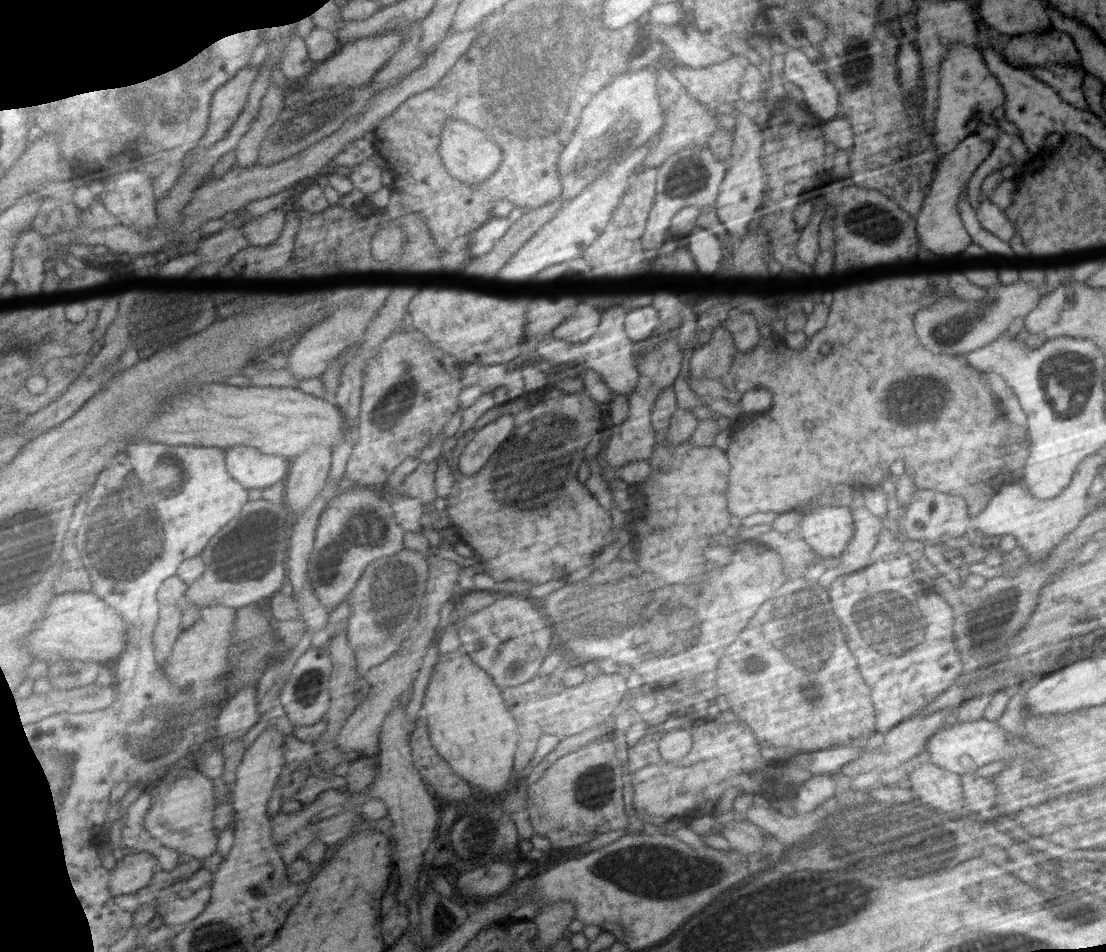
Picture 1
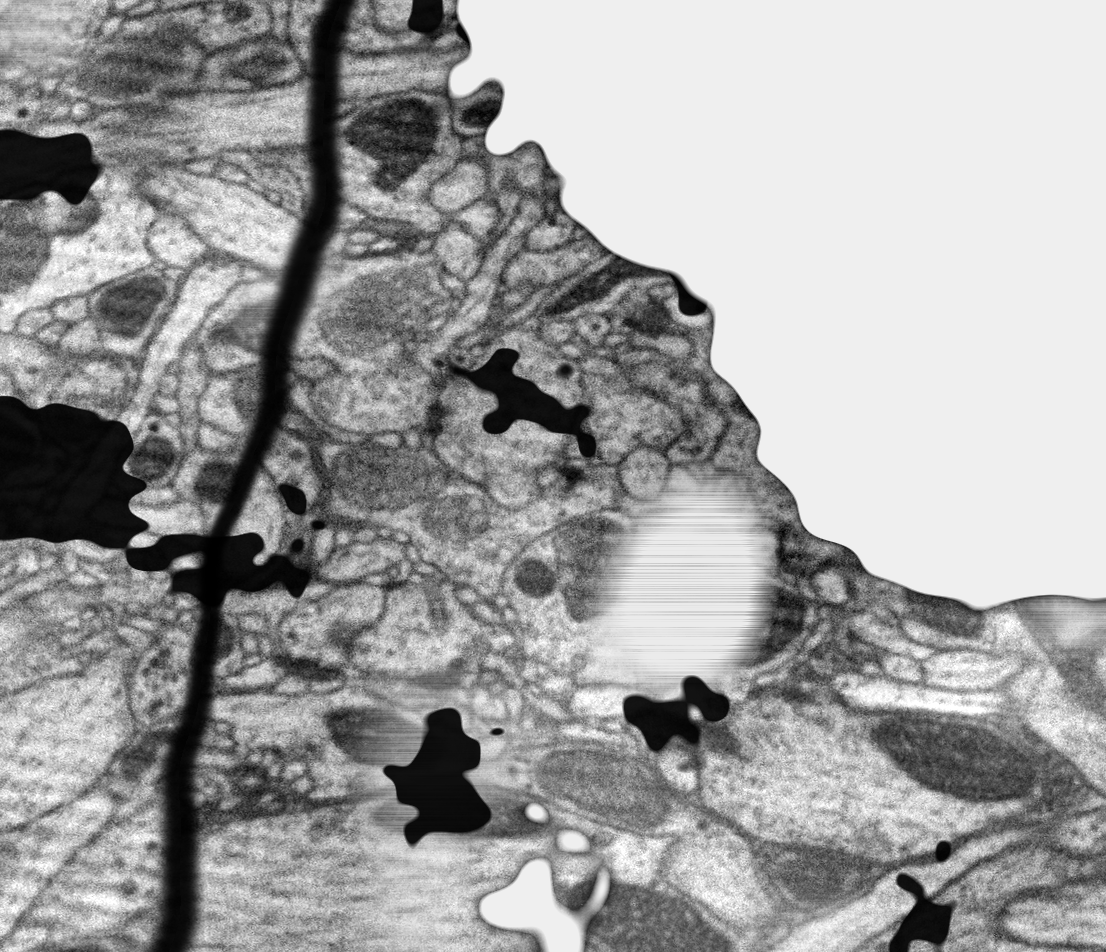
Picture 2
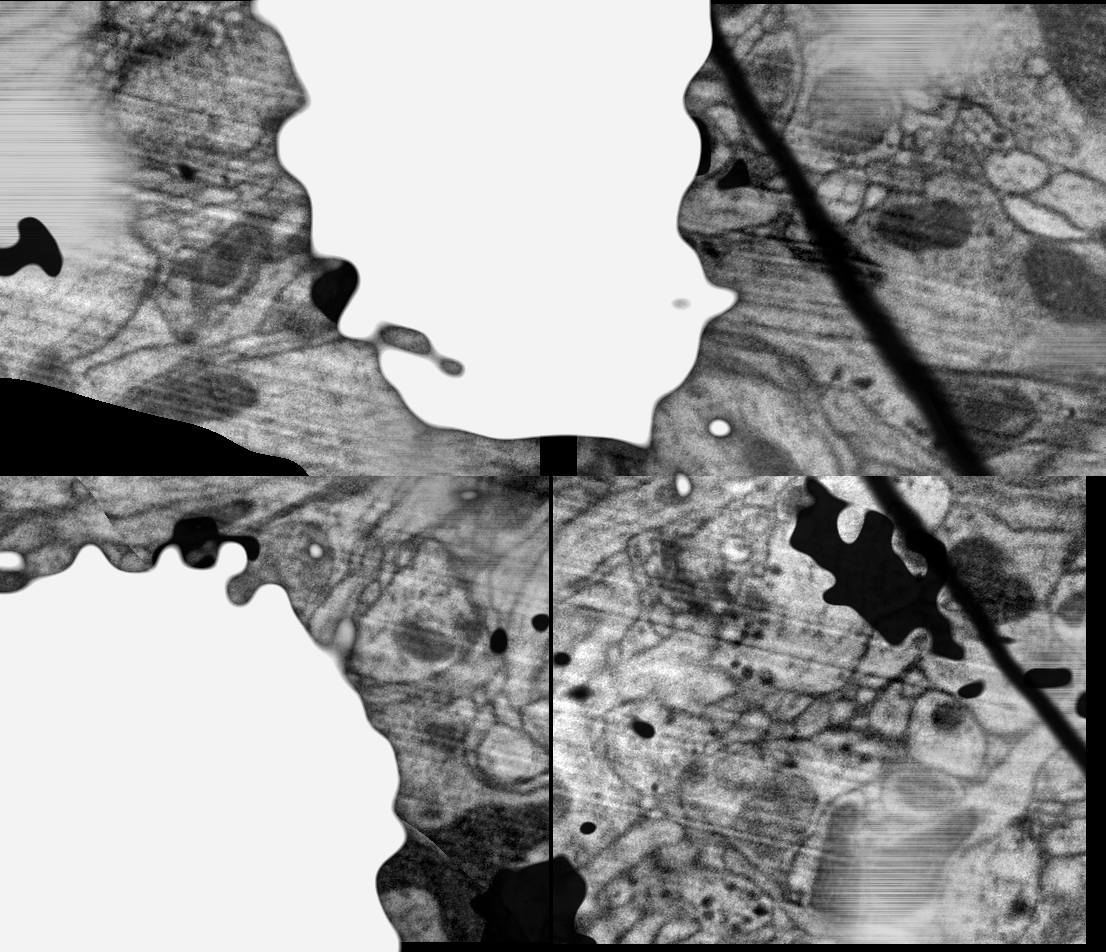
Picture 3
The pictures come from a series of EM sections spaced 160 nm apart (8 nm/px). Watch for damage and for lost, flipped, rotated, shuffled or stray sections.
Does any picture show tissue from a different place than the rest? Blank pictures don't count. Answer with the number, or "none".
none

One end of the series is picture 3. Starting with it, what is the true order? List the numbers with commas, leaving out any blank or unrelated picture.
3, 2, 1

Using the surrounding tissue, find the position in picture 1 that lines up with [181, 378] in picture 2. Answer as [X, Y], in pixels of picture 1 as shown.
[317, 597]

